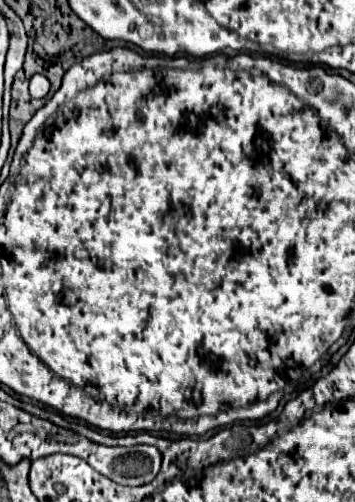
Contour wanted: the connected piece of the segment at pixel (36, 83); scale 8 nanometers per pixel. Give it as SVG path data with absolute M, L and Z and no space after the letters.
M38 73L38 75L34 75L34 77L30 79L30 95L32 95L34 99L46 97L48 89L50 89L50 81L48 81L44 75Z

